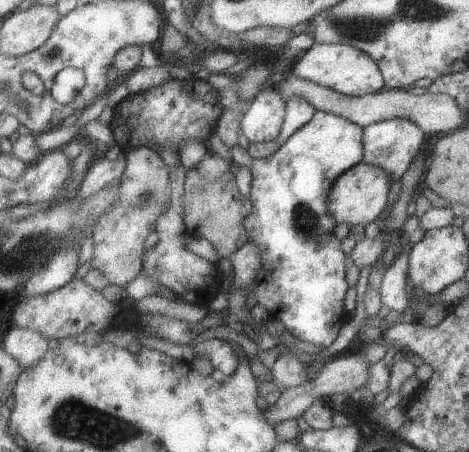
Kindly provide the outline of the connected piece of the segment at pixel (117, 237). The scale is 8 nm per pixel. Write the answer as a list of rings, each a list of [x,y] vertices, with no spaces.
[[[139,147],[125,151],[126,168],[120,179],[120,196],[93,228],[94,256],[90,268],[102,272],[108,284],[125,287],[144,269],[144,240],[155,230],[164,208],[171,204],[172,186],[168,164],[152,148]]]

